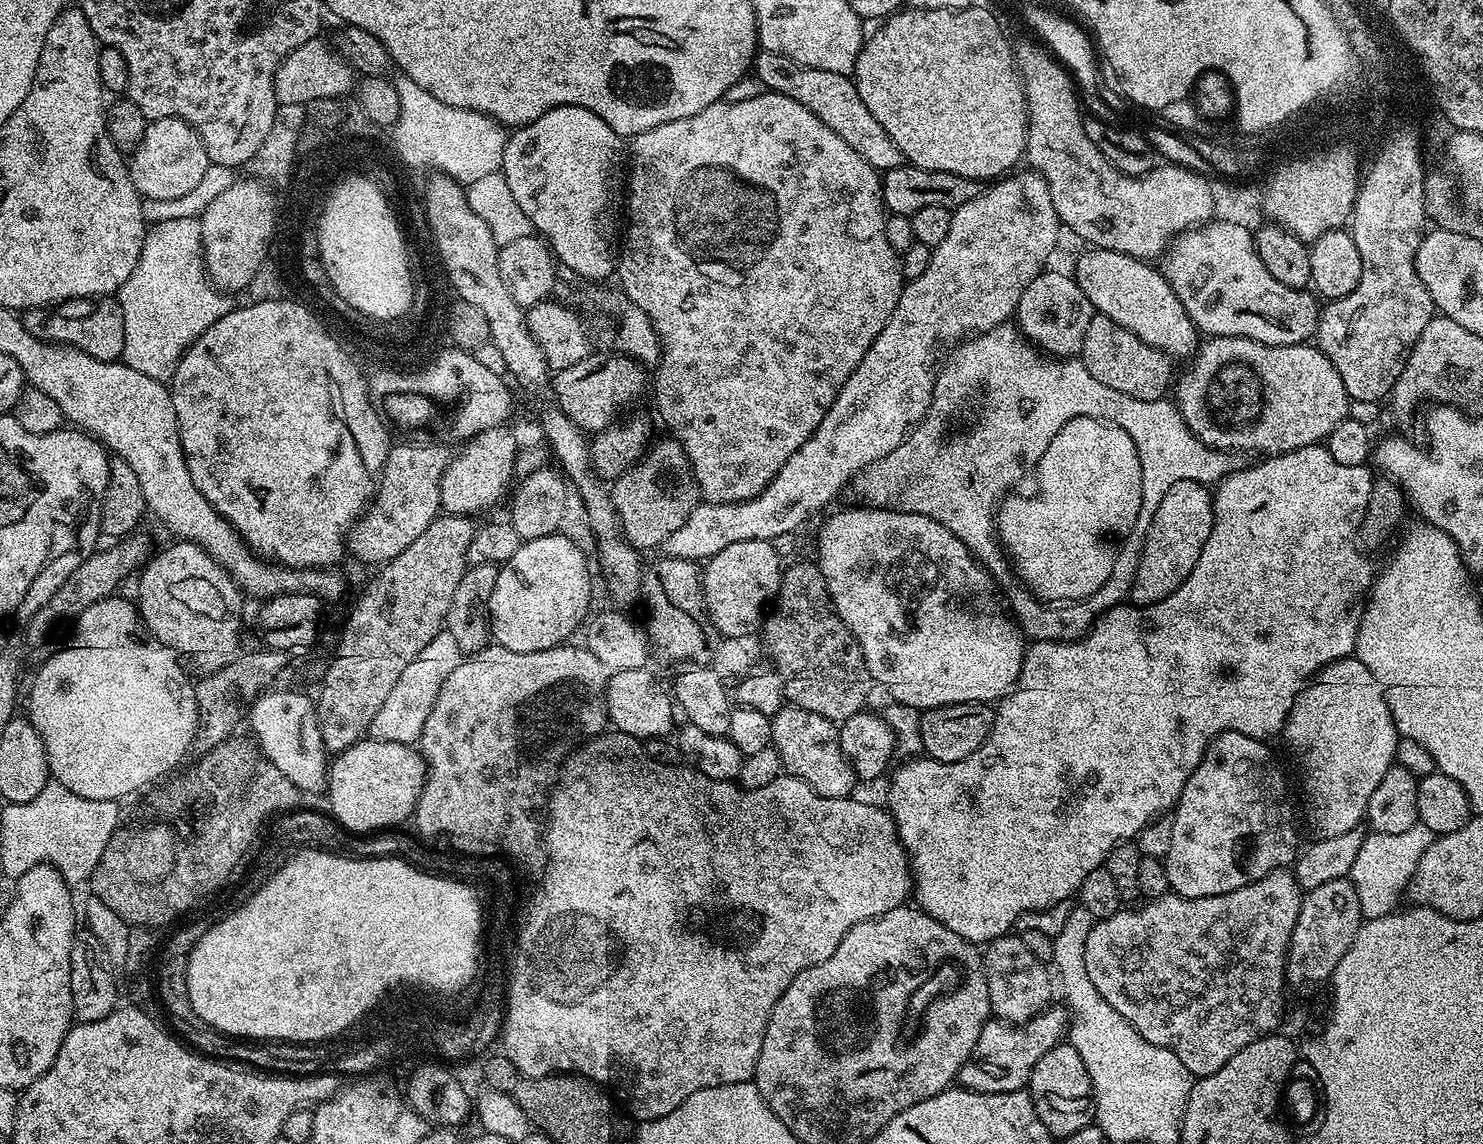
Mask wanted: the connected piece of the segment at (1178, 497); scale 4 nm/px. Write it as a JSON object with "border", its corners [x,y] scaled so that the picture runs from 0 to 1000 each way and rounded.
{"border":[[[804,420],[792,421],[792,425],[786,428],[786,435],[781,439],[781,446],[773,467],[770,491],[767,491],[767,502],[763,513],[763,527],[767,530],[777,528],[800,509],[802,498],[805,498],[805,491],[808,491],[808,484],[811,484],[811,477],[813,477],[813,470],[816,470],[817,435],[818,431],[813,424]]]}

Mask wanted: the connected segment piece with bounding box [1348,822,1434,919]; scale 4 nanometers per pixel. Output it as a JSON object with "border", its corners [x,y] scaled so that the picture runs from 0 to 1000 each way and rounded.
{"border":[[[957,719],[943,729],[925,727],[920,730],[909,765],[916,781],[917,798],[920,803],[932,802],[942,793],[943,783],[946,782],[959,747],[966,738],[966,733],[967,728]]]}

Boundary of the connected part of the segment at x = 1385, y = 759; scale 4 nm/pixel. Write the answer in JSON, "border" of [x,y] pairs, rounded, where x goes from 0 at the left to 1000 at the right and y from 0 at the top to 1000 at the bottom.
{"border":[[[914,573],[890,585],[874,608],[869,630],[866,633],[864,647],[869,649],[869,656],[877,667],[877,675],[879,677],[879,706],[882,709],[883,719],[888,724],[890,731],[904,731],[908,729],[908,726],[918,723],[924,694],[927,694],[929,684],[932,684],[935,673],[939,671],[941,663],[942,646],[941,633],[939,630],[933,605],[927,589],[924,589]]]}

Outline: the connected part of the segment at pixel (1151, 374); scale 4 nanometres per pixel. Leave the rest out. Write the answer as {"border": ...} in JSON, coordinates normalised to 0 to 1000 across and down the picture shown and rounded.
{"border":[[[741,274],[737,275],[735,285],[732,285],[732,295],[727,311],[731,316],[732,323],[740,330],[740,334],[757,344],[762,344],[762,348],[770,348],[770,351],[786,349],[792,336],[791,312],[775,302],[767,295],[767,292],[754,285],[754,281]]]}

